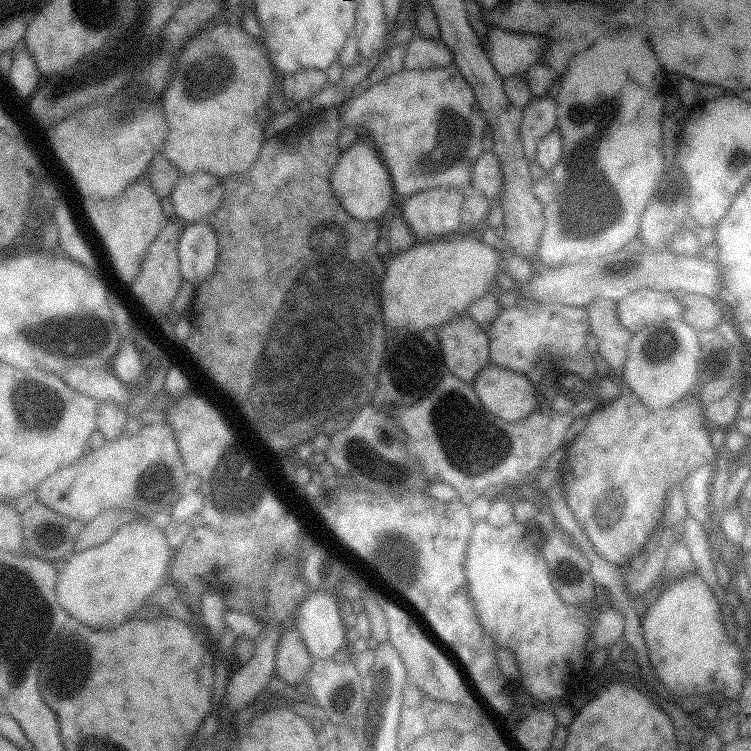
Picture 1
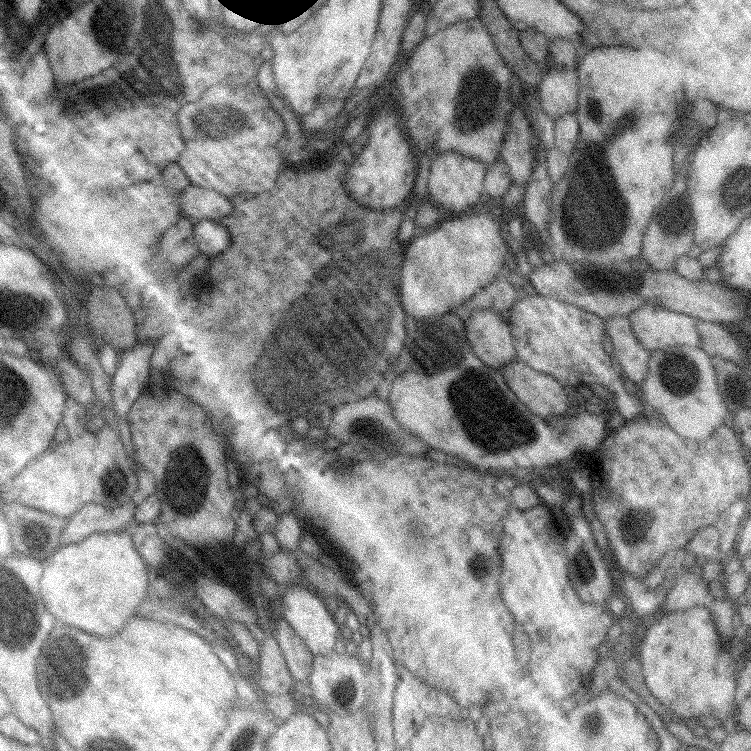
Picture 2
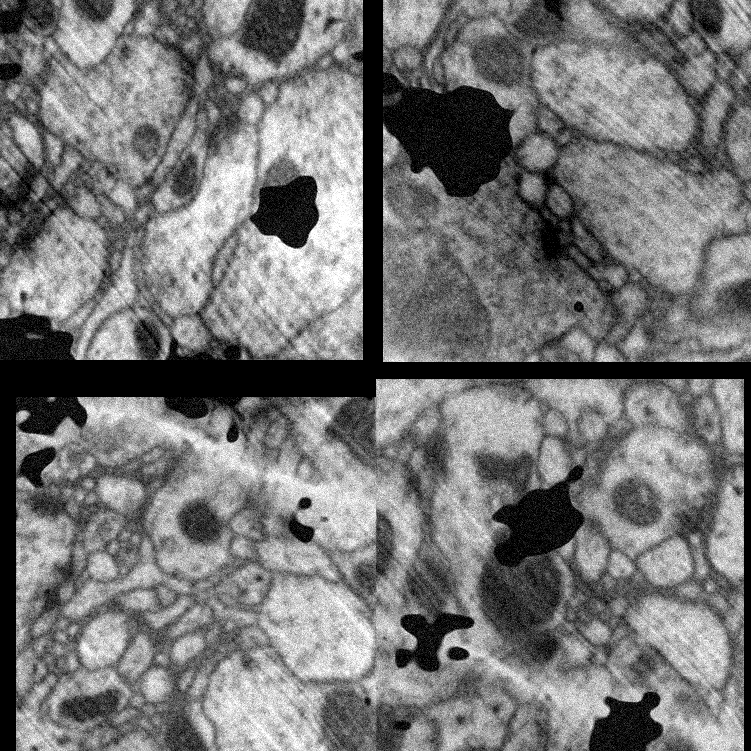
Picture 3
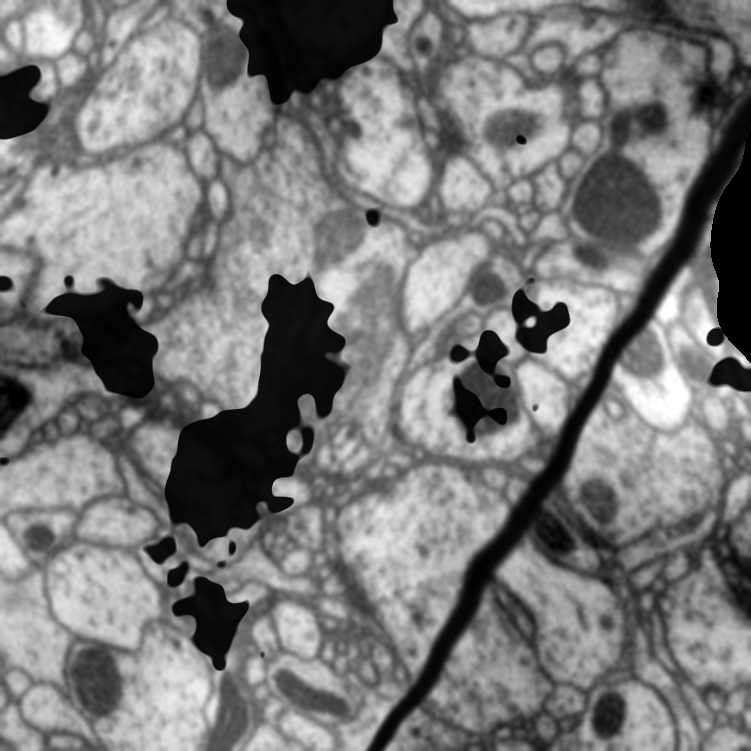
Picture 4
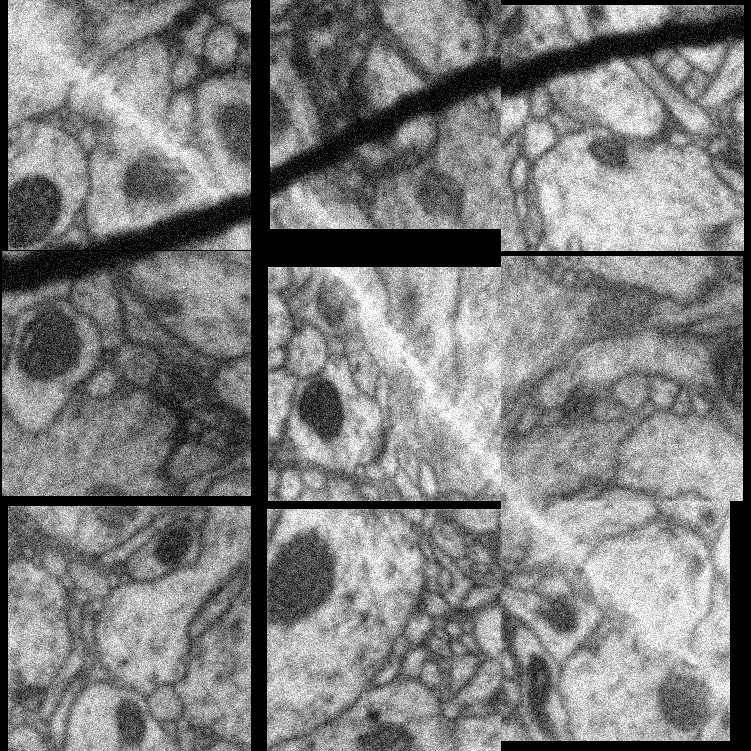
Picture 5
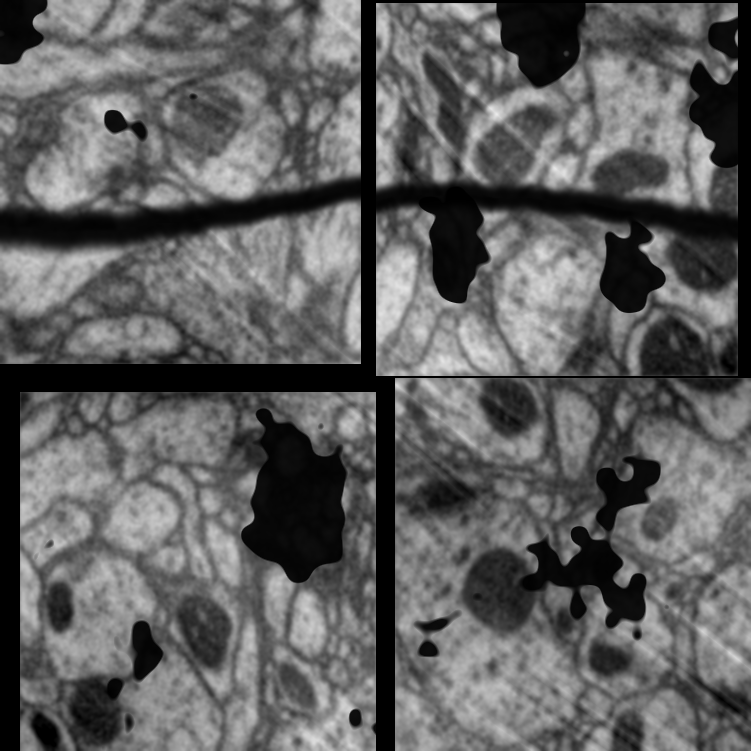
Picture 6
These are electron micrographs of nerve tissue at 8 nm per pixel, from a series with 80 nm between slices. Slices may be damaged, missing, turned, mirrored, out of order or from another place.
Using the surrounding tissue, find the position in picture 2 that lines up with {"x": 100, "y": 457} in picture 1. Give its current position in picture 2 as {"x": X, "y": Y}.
{"x": 65, "y": 451}

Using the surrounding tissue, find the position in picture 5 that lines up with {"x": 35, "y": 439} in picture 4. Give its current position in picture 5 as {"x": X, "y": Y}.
{"x": 701, "y": 410}

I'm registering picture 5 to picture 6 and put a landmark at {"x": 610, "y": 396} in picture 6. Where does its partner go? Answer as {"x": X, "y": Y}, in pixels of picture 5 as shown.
{"x": 186, "y": 375}

